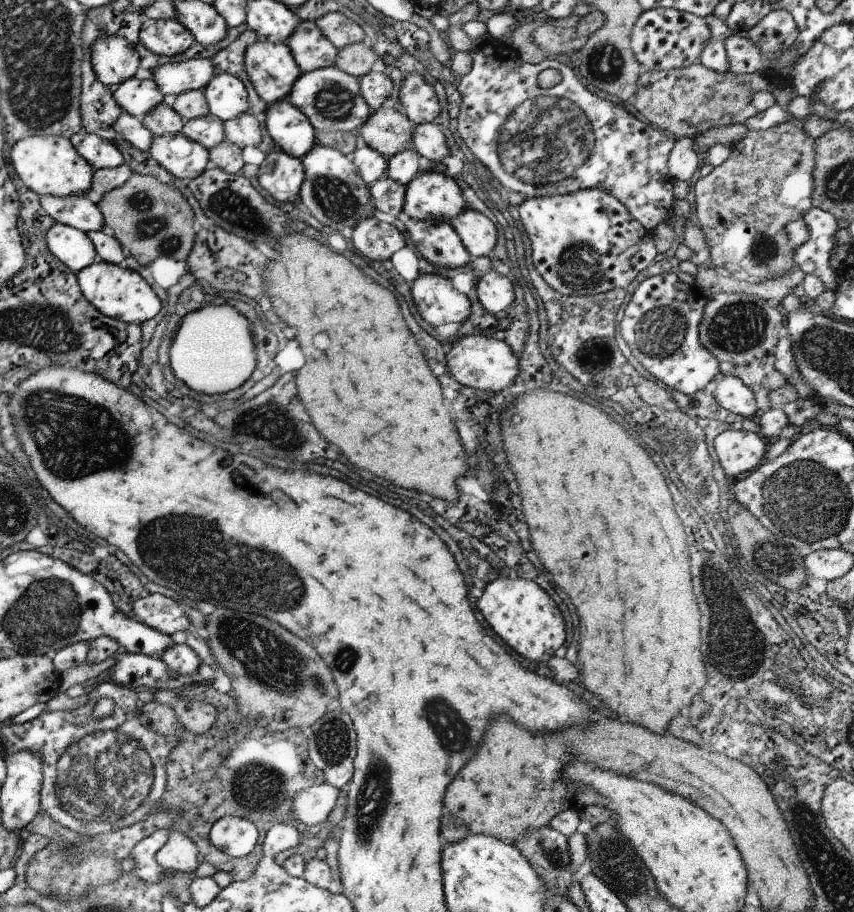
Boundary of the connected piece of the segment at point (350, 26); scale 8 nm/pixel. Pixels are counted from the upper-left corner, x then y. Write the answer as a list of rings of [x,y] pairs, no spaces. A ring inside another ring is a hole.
[[[338,11],[323,14],[315,20],[315,23],[337,49],[366,41],[366,36],[360,25],[345,18]]]

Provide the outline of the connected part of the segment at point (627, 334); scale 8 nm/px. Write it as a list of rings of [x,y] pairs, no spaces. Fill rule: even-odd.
[[[662,273],[654,278],[644,280],[636,292],[632,294],[630,304],[624,308],[624,318],[620,322],[620,334],[628,342],[634,358],[652,374],[656,380],[664,382],[666,386],[682,392],[694,394],[705,388],[706,384],[714,379],[721,370],[718,359],[708,352],[699,341],[699,326],[703,317],[709,295],[697,287],[678,279],[676,273]]]

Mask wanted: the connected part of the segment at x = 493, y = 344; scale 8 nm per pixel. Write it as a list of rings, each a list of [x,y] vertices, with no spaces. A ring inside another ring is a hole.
[[[478,333],[465,336],[454,341],[451,345],[450,352],[446,354],[448,370],[462,386],[472,386],[472,388],[478,388],[481,391],[500,392],[502,388],[506,388],[514,382],[514,378],[520,370],[518,359],[512,354],[508,343],[498,340],[496,336]]]

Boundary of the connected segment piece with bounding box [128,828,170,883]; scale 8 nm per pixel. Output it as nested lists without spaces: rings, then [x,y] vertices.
[[[160,828],[155,830],[150,836],[142,838],[130,851],[128,857],[134,861],[134,872],[146,882],[160,882],[166,870],[162,868],[155,854],[169,839],[169,829]]]

